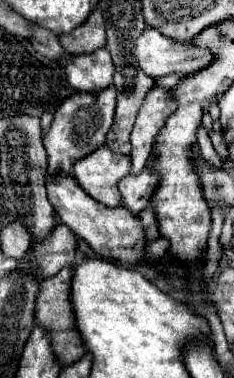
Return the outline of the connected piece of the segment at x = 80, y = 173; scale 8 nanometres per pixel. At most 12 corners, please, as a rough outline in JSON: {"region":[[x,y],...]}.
{"region":[[97,148],[75,164],[75,180],[105,206],[119,206],[117,184],[131,158]]}

